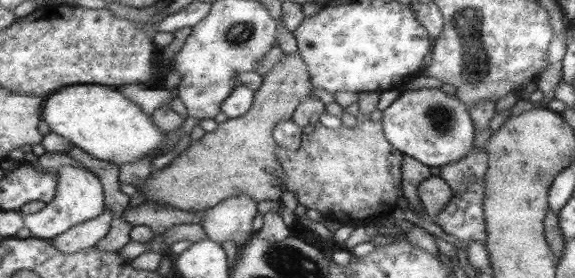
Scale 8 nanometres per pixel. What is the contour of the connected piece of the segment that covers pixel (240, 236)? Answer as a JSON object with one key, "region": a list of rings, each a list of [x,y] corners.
{"region":[[[236,195],[202,211],[200,225],[209,240],[219,244],[233,241],[240,251],[254,233],[251,223],[258,213],[256,201],[246,195]]]}

